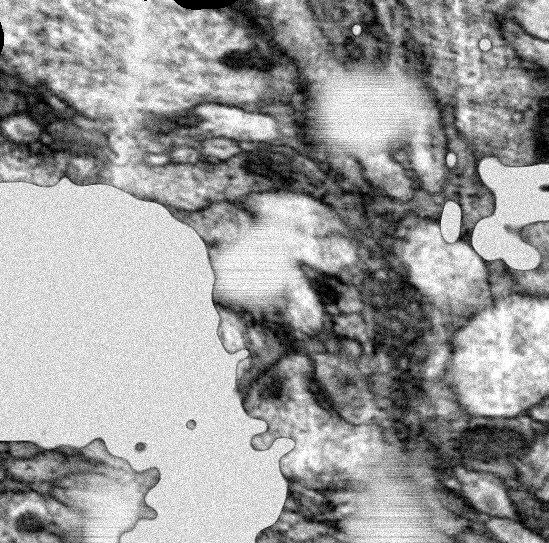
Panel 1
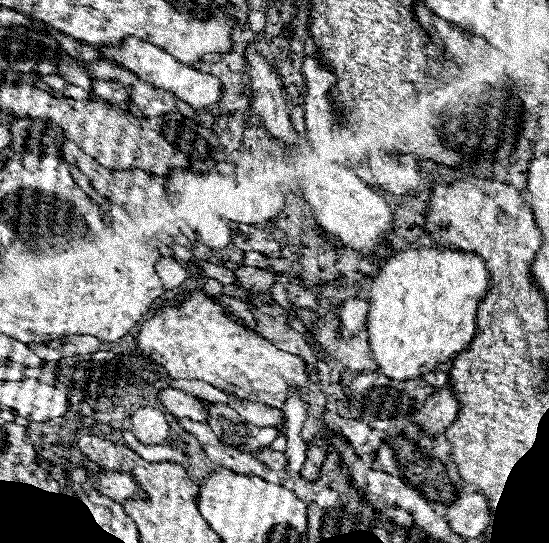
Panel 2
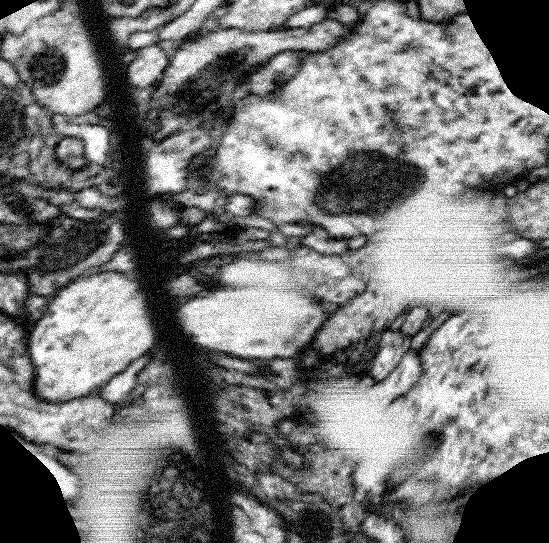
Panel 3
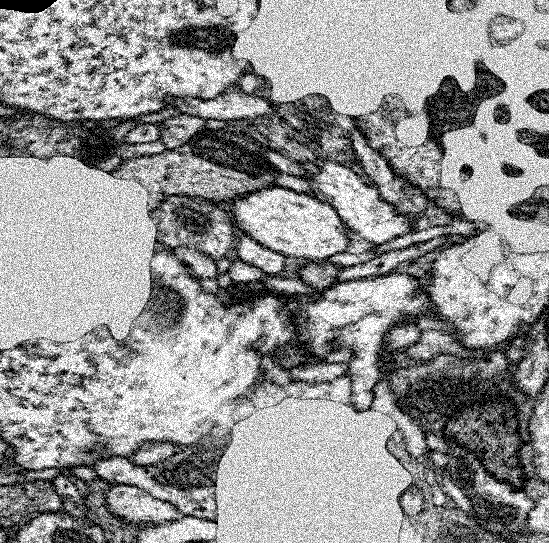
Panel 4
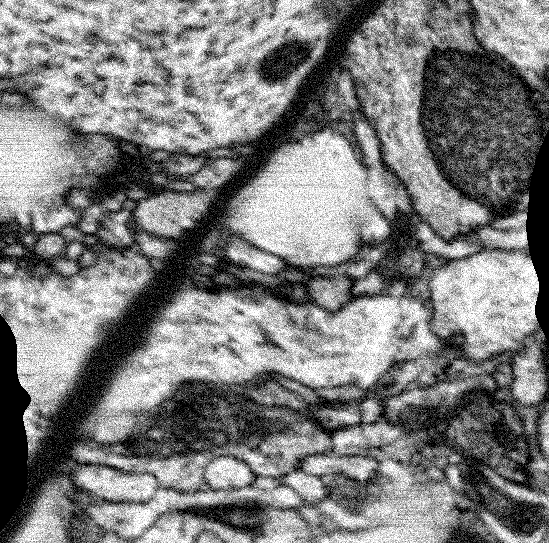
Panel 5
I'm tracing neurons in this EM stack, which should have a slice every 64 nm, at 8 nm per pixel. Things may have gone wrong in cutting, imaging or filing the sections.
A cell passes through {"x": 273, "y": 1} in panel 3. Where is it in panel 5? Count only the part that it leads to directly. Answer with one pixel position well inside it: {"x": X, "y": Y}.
{"x": 93, "y": 479}

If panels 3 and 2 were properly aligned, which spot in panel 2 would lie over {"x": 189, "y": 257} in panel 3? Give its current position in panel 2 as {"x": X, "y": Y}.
{"x": 236, "y": 263}

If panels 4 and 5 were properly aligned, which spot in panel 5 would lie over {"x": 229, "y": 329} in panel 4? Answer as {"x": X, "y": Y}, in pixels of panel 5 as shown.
{"x": 211, "y": 310}

